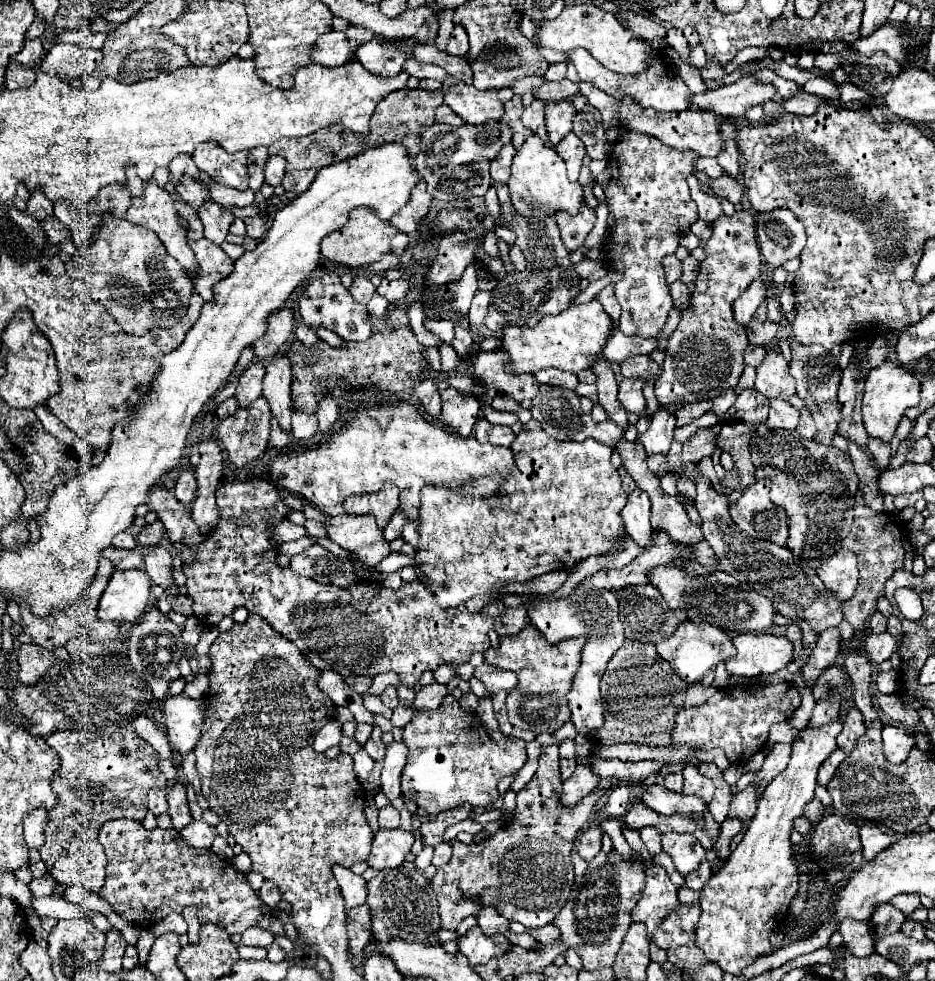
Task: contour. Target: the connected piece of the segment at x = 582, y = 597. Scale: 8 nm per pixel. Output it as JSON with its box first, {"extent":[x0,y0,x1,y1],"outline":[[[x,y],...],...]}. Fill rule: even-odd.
{"extent":[523,587,625,735],"outline":[[[575,587],[571,595],[559,599],[543,599],[539,595],[523,595],[523,607],[529,613],[531,625],[537,627],[547,641],[561,641],[573,637],[587,637],[585,647],[581,649],[581,663],[573,677],[571,689],[567,693],[571,721],[581,735],[589,735],[593,729],[603,725],[603,707],[599,695],[599,681],[615,651],[621,647],[625,633],[619,621],[619,603],[615,593],[609,589],[587,589]]]}

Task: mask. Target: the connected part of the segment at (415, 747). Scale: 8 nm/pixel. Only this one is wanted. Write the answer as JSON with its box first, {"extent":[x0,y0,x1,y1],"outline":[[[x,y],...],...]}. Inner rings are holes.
{"extent":[401,695,525,815],"outline":[[[447,695],[435,711],[415,711],[413,719],[403,727],[403,743],[409,755],[401,775],[401,791],[429,815],[463,803],[469,803],[473,809],[487,807],[499,797],[499,779],[517,773],[525,765],[523,739],[507,737],[507,743],[499,745],[479,717],[463,711],[453,695]]]}

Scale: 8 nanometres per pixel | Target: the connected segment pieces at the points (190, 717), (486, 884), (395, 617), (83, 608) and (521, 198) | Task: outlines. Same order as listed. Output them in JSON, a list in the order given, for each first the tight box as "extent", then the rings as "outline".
[{"extent":[163,695,203,757],"outline":[[[187,695],[167,697],[163,701],[165,727],[171,747],[185,757],[197,745],[203,729],[203,703],[189,699]]]},{"extent":[431,733,617,931],"outline":[[[549,733],[537,735],[537,741],[543,747],[539,769],[517,793],[513,821],[503,825],[495,835],[487,837],[481,845],[463,845],[453,839],[451,861],[439,867],[431,879],[439,903],[441,929],[455,931],[465,917],[477,915],[487,905],[497,907],[497,911],[501,911],[501,915],[505,915],[509,921],[519,921],[527,929],[541,929],[543,925],[551,923],[567,903],[575,879],[571,865],[573,841],[589,821],[599,795],[615,785],[617,779],[603,779],[599,787],[581,799],[581,803],[573,809],[559,807],[559,743]]]},{"extent":[183,477,493,687],"outline":[[[253,477],[245,481],[231,481],[217,489],[217,505],[221,507],[221,521],[215,531],[203,541],[205,551],[197,551],[197,563],[183,567],[187,575],[187,595],[193,599],[193,613],[205,627],[215,627],[223,617],[231,617],[237,607],[245,607],[249,613],[257,613],[269,621],[269,625],[285,639],[293,641],[299,651],[337,651],[337,655],[309,655],[309,665],[319,671],[333,669],[343,677],[349,675],[379,675],[395,671],[401,683],[413,687],[423,671],[435,671],[445,663],[467,663],[475,651],[485,653],[489,649],[487,631],[493,627],[493,619],[481,613],[467,611],[465,605],[455,609],[443,609],[435,603],[435,593],[421,581],[403,583],[399,589],[383,587],[377,581],[361,581],[349,589],[333,585],[321,585],[309,577],[301,577],[291,567],[279,567],[277,557],[281,553],[281,541],[269,537],[269,529],[285,521],[293,511],[281,499],[281,493],[265,477]]]},{"extent":[19,571,119,657],"outline":[[[97,571],[97,575],[91,579],[91,583],[87,585],[85,593],[81,595],[81,599],[77,599],[77,603],[73,605],[67,605],[65,609],[57,611],[57,613],[51,613],[43,619],[37,619],[37,621],[31,621],[31,609],[21,601],[19,607],[21,607],[21,627],[23,627],[23,633],[27,633],[31,637],[31,641],[35,645],[41,645],[45,649],[49,649],[51,653],[57,649],[57,647],[65,647],[73,637],[83,637],[87,639],[89,643],[97,643],[91,647],[81,647],[78,649],[78,655],[87,655],[87,657],[93,657],[93,655],[101,655],[101,653],[110,653],[103,645],[102,641],[107,641],[107,639],[119,639],[119,625],[113,623],[113,621],[99,621],[97,619],[97,603],[99,603],[99,597],[101,593],[105,591],[109,583],[109,575],[101,575]]]},{"extent":[509,135,583,219],"outline":[[[531,135],[513,157],[511,177],[509,177],[509,193],[515,205],[515,211],[525,217],[543,219],[547,215],[555,215],[557,211],[567,211],[569,215],[577,215],[583,205],[583,187],[579,183],[571,183],[565,177],[565,161],[553,147],[547,147],[537,135]]]}]

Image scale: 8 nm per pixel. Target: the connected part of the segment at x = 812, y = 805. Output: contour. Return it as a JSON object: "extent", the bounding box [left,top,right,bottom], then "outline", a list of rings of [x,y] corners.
{"extent":[803,799,825,825],"outline":[[[813,799],[813,801],[809,801],[805,805],[805,813],[803,815],[815,825],[815,823],[819,823],[821,817],[825,817],[825,807],[823,807],[823,803],[819,799]]]}

